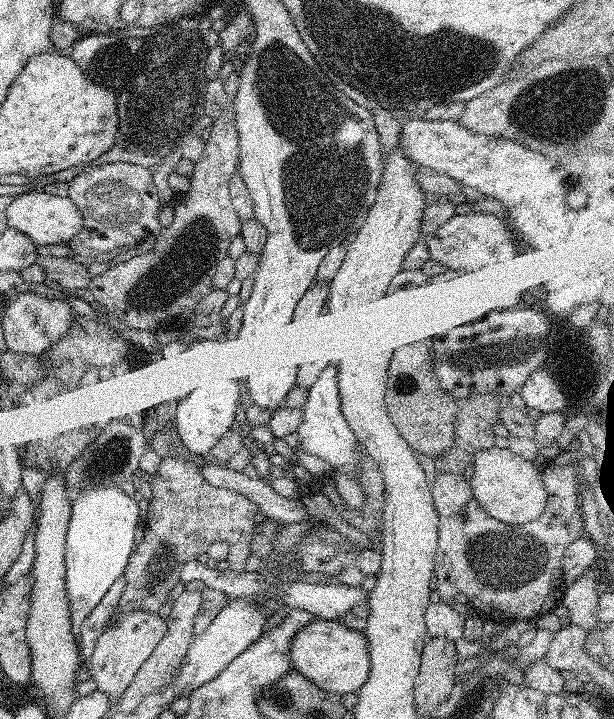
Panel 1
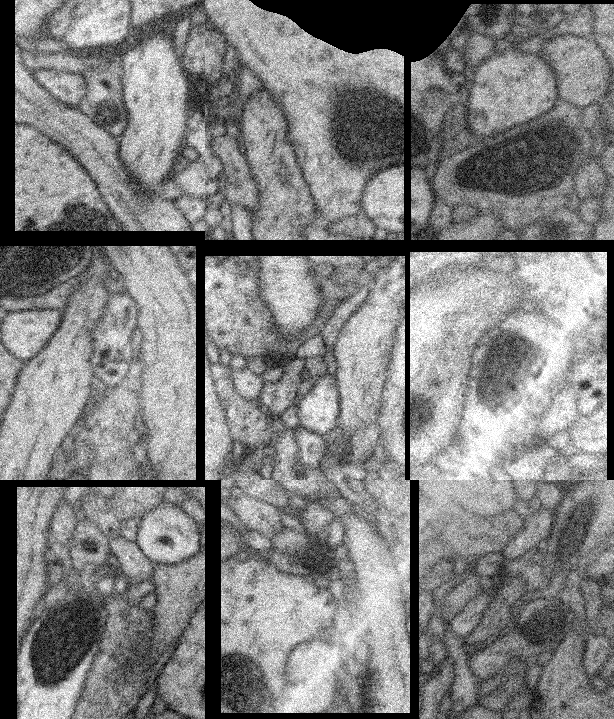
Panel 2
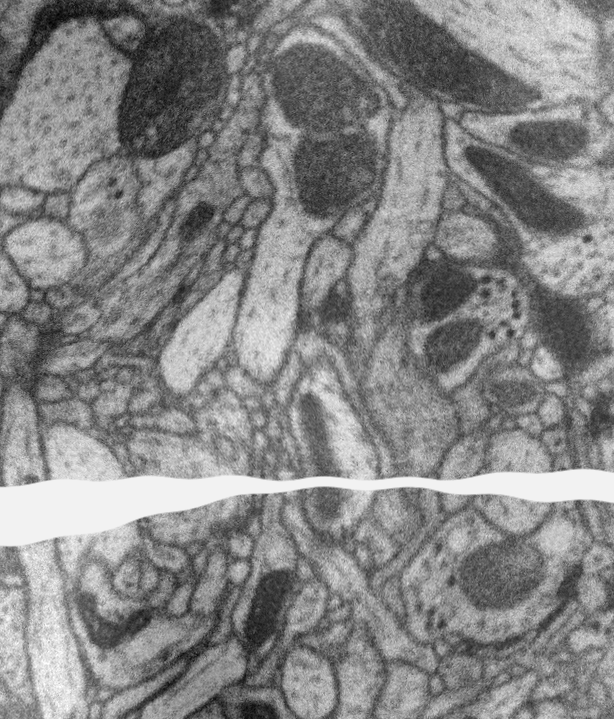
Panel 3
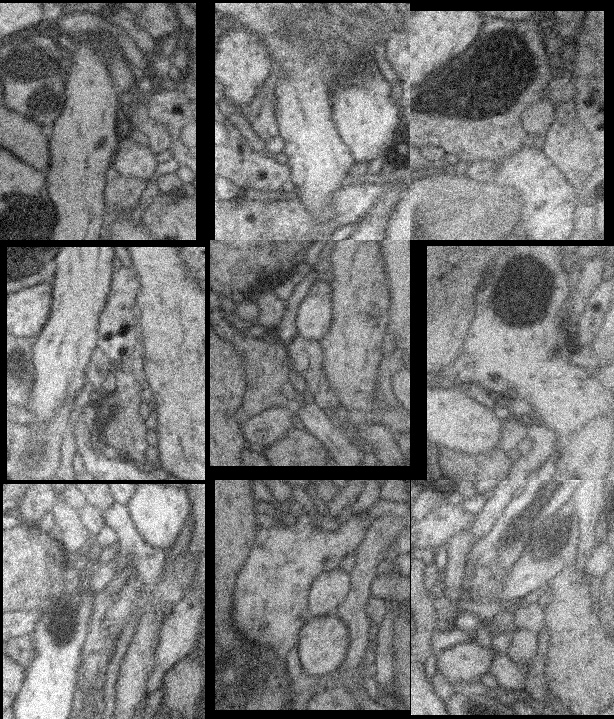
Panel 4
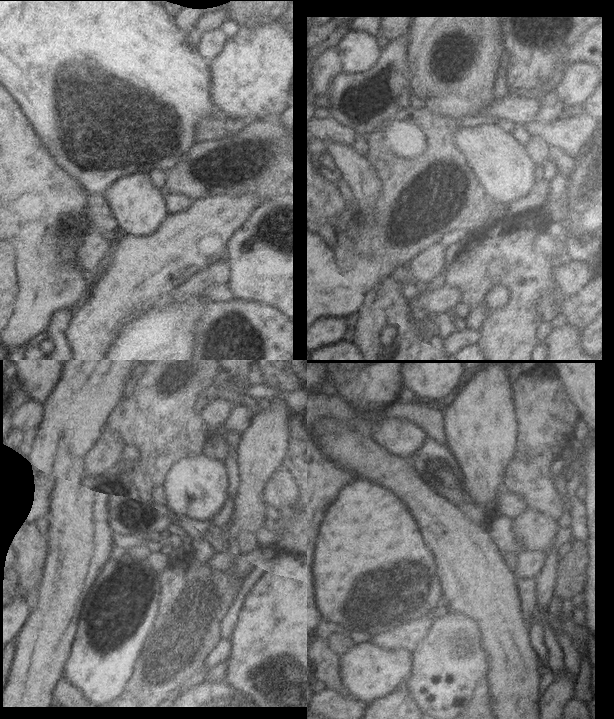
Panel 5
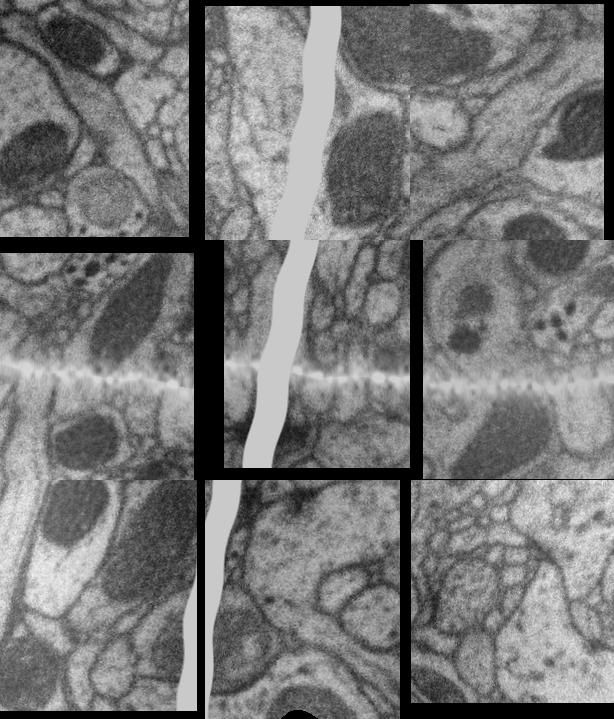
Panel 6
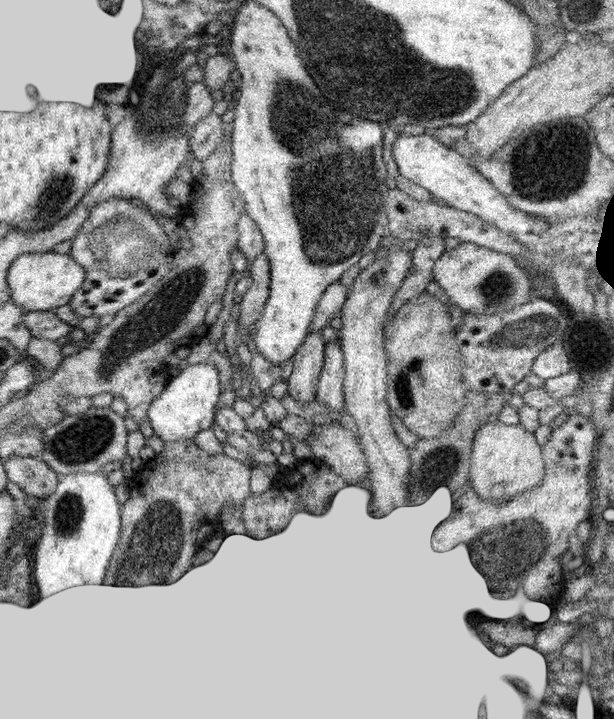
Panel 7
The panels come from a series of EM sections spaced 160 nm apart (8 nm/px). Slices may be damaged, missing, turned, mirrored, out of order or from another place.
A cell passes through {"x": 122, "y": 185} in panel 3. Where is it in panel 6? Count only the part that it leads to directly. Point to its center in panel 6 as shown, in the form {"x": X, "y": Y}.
{"x": 105, "y": 210}

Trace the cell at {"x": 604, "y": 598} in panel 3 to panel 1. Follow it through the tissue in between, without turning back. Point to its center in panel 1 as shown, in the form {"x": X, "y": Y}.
{"x": 581, "y": 600}

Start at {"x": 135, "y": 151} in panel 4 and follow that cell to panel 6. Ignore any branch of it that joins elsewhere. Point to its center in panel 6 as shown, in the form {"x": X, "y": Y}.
{"x": 179, "y": 60}

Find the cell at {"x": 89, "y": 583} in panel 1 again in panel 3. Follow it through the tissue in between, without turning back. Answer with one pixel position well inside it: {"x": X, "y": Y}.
{"x": 85, "y": 474}

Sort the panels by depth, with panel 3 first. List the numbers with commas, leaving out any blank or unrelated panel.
3, 1, 7, 6, 5, 2, 4

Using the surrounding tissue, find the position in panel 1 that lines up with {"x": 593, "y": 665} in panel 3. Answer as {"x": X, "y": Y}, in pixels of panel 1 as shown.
{"x": 589, "y": 642}

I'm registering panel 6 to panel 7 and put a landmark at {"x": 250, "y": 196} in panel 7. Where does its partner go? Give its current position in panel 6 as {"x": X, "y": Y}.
{"x": 244, "y": 168}

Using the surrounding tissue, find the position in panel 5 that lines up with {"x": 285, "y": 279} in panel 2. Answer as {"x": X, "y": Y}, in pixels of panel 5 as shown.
{"x": 16, "y": 254}

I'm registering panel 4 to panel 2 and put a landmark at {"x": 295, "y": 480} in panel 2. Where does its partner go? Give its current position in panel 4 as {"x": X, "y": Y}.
{"x": 285, "y": 420}

